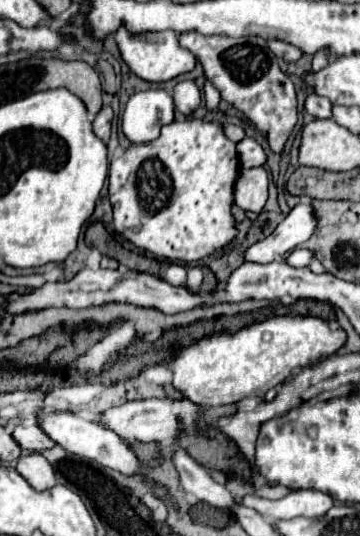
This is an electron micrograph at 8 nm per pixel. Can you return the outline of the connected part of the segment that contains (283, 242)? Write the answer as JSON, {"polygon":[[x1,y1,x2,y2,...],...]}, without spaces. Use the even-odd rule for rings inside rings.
{"polygon":[[301,201,291,209,291,213,285,217,283,223,277,225,277,229,253,243,249,249,245,249,243,259,253,263,269,263,269,261,281,261,285,253,295,249,297,245,305,243,317,225,315,211,309,201]]}

